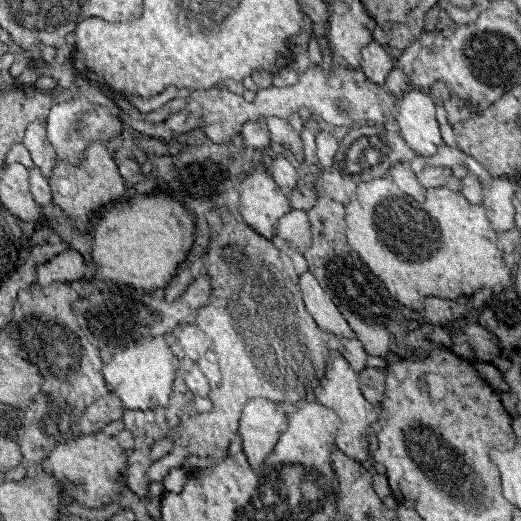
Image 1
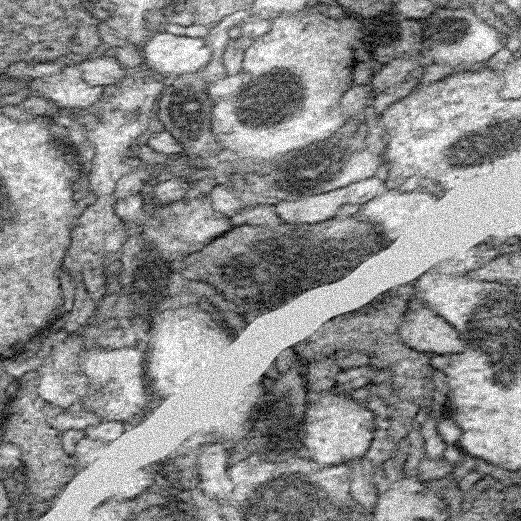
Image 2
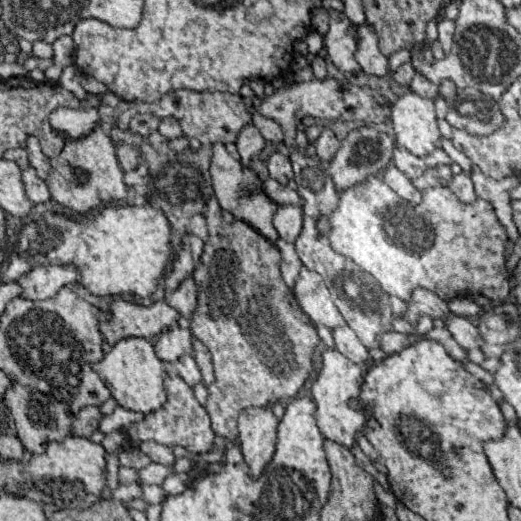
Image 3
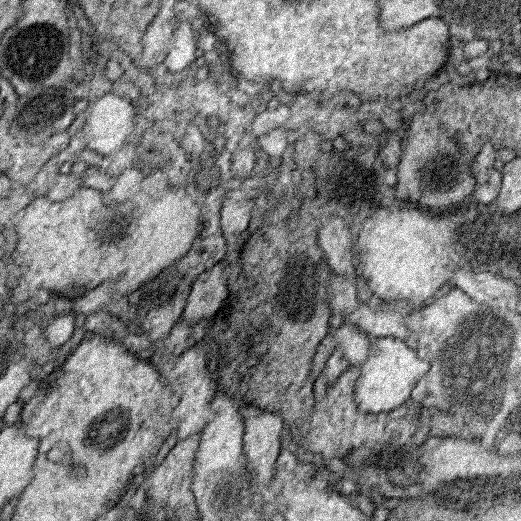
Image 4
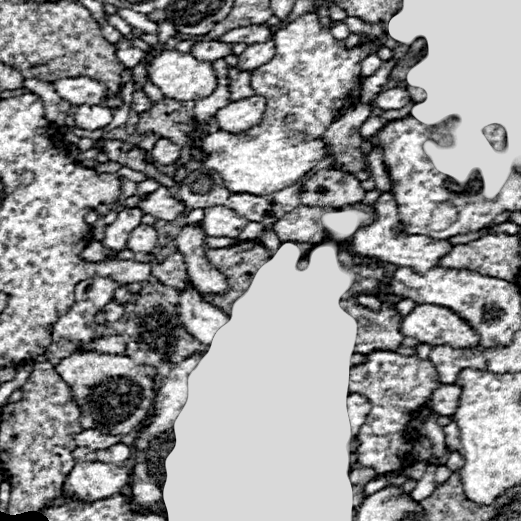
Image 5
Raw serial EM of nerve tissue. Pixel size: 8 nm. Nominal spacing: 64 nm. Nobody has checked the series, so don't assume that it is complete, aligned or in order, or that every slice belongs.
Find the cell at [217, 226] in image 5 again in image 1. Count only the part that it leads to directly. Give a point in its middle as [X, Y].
[294, 229]

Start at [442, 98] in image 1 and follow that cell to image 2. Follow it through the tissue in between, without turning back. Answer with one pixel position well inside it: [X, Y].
[157, 21]

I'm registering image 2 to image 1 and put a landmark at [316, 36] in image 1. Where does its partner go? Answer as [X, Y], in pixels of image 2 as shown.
[57, 116]

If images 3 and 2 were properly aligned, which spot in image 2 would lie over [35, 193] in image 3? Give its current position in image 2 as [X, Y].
[110, 436]

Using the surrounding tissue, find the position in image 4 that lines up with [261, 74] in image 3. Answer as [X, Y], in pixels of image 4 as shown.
[259, 74]

